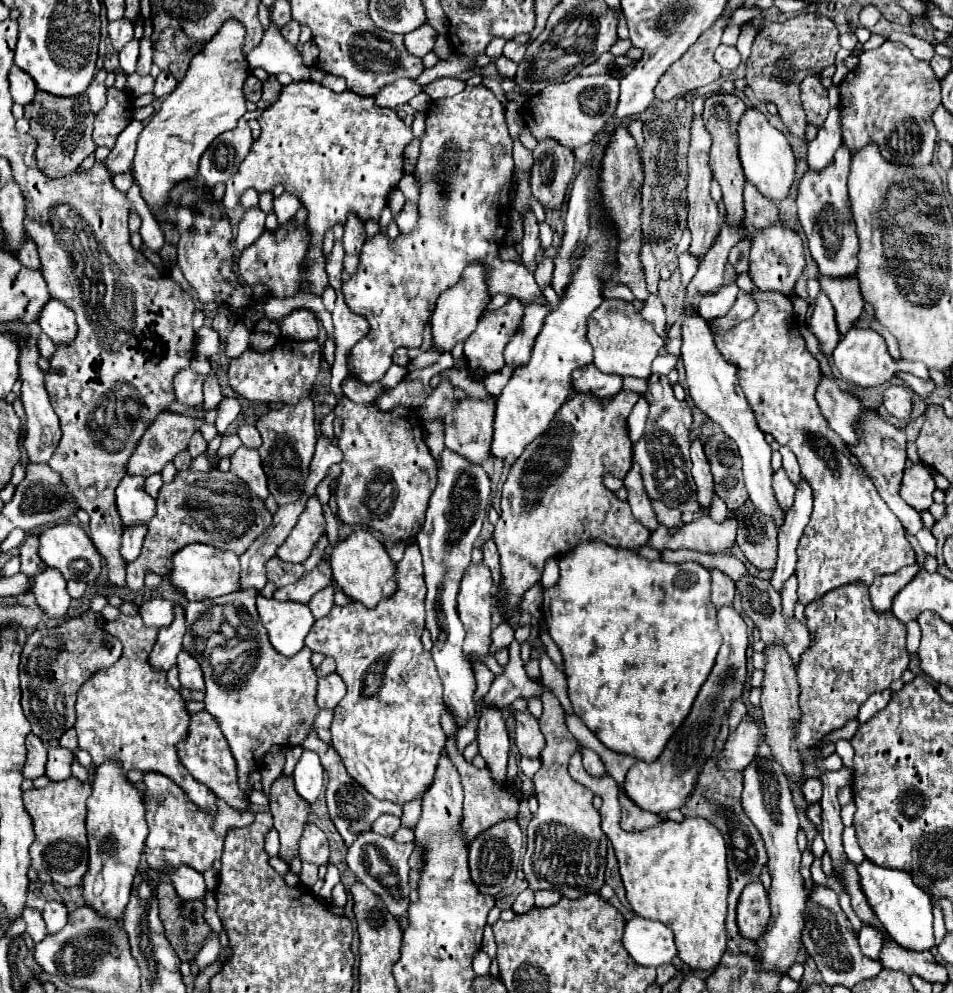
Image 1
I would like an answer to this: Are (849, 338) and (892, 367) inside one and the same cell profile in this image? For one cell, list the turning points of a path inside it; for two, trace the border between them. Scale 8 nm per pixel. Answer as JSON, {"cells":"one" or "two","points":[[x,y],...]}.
{"cells":"one","points":[[858,347],[884,373]]}

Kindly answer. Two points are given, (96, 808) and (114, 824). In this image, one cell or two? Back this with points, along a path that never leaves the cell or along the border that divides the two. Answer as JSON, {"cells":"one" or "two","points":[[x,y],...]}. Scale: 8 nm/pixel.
{"cells":"one","points":[[115,812]]}

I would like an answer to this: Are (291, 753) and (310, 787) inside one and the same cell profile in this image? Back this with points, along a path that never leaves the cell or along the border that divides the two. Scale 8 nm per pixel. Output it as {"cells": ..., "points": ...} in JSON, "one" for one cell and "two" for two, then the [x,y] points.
{"cells":"two","points":[[292,777],[293,772],[295,771],[295,766],[297,766],[297,762],[299,762],[299,758],[301,758],[301,754],[303,754],[304,749]]}

